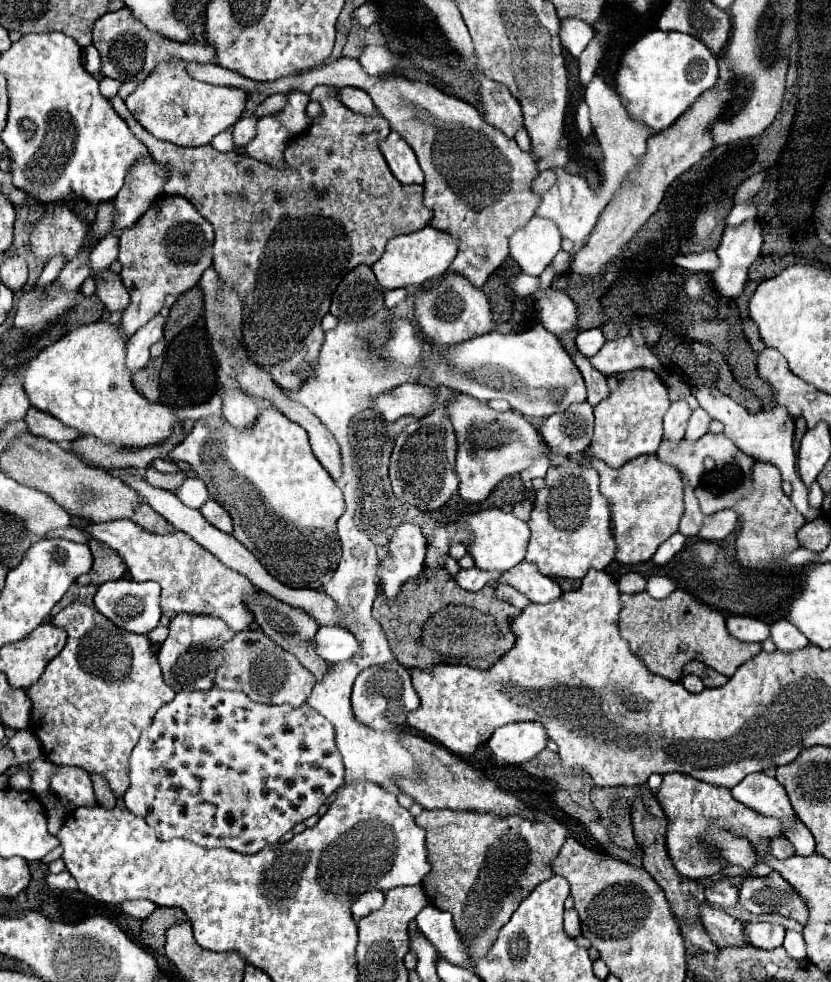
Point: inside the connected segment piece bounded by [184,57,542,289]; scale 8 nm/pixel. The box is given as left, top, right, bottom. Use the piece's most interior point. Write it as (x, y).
(477, 184)

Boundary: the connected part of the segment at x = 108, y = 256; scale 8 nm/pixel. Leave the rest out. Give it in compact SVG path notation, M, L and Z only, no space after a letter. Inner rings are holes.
M106 235L102 237L96 245L94 251L90 251L90 267L92 275L96 277L98 273L106 271L112 261L118 259L118 237L116 235Z

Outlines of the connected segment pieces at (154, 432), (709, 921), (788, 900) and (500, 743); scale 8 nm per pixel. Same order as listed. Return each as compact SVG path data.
M98 321L70 331L28 361L20 373L22 387L36 409L50 413L84 435L126 447L156 445L172 435L178 417L166 405L150 403L134 389L124 361L126 339L116 327L108 321Z
M702 905L700 917L702 917L706 933L720 949L750 945L750 941L744 933L744 923L734 919L728 913L724 913L722 909L718 909L718 907L714 909L712 905Z
M772 871L768 877L746 877L740 887L740 905L750 913L778 913L798 923L808 921L808 909L794 887Z
M510 723L498 727L488 741L492 759L498 765L522 765L546 747L548 735L538 723Z

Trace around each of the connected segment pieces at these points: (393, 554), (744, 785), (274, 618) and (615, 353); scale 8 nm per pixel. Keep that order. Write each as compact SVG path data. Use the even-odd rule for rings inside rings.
M402 523L396 527L388 545L388 555L378 565L378 579L386 601L394 601L408 579L414 579L424 569L426 539L416 523Z
M764 773L748 775L736 787L732 787L732 795L736 801L756 809L762 815L774 815L786 823L788 817L794 817L786 789L776 781L776 777L768 777Z
M258 593L248 597L248 607L254 611L256 615L256 625L282 649L286 649L288 653L292 653L308 671L312 671L316 675L316 681L322 681L322 677L330 671L330 663L322 661L322 657L318 657L316 649L314 649L314 637L316 637L316 621L312 617L308 617L302 609L296 609L292 605L286 605L274 597L270 597L268 593Z
M630 335L616 341L608 341L604 349L590 361L604 375L626 373L632 369L650 369L654 373L662 371L662 363L650 349L650 345L646 341L638 345Z

